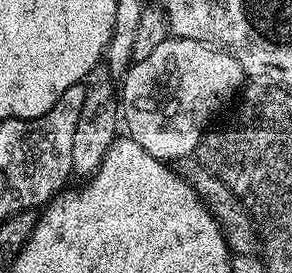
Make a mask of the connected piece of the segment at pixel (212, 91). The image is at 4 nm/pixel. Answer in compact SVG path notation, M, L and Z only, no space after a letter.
M173 35L162 39L159 45L155 46L153 52L146 59L137 61L131 65L122 78L123 82L123 99L121 98L121 119L128 135L128 138L134 140L135 143L141 145L147 153L153 157L164 161L176 161L192 156L197 150L200 140L203 138L207 126L207 121L211 120L235 95L243 81L246 81L247 74L238 58L226 49L221 50L212 44L203 43L197 39L181 38Z

